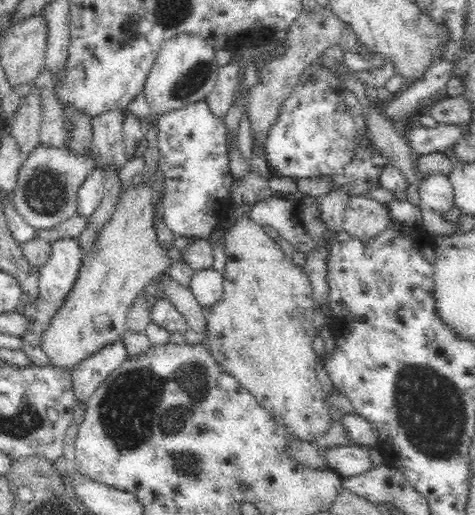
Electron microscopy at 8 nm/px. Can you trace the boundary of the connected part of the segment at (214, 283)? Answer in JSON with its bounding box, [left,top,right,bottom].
[190,269,224,307]

